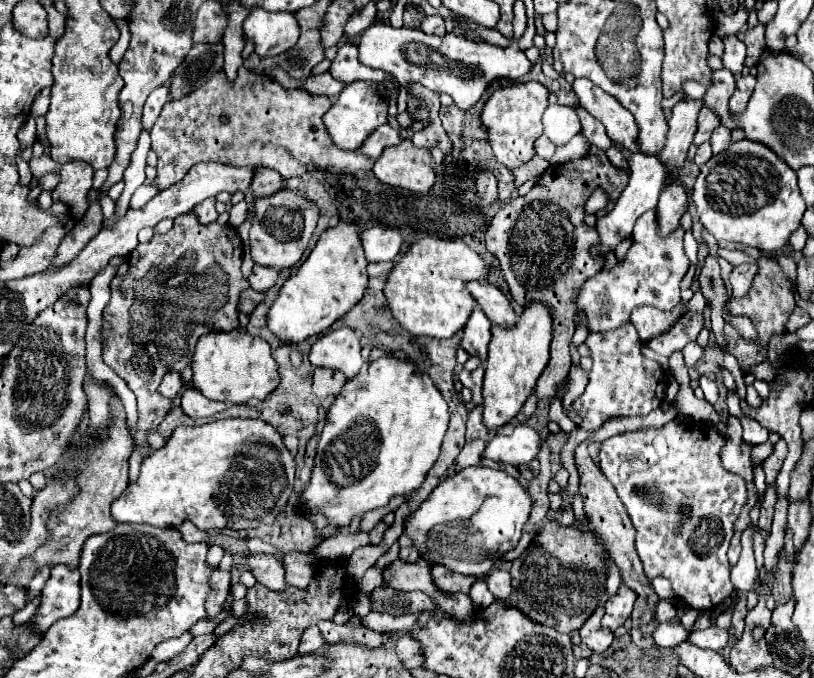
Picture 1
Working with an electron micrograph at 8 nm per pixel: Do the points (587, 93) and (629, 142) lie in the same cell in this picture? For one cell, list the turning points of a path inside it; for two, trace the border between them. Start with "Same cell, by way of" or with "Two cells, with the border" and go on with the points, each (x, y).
Same cell, by way of (592, 107)

